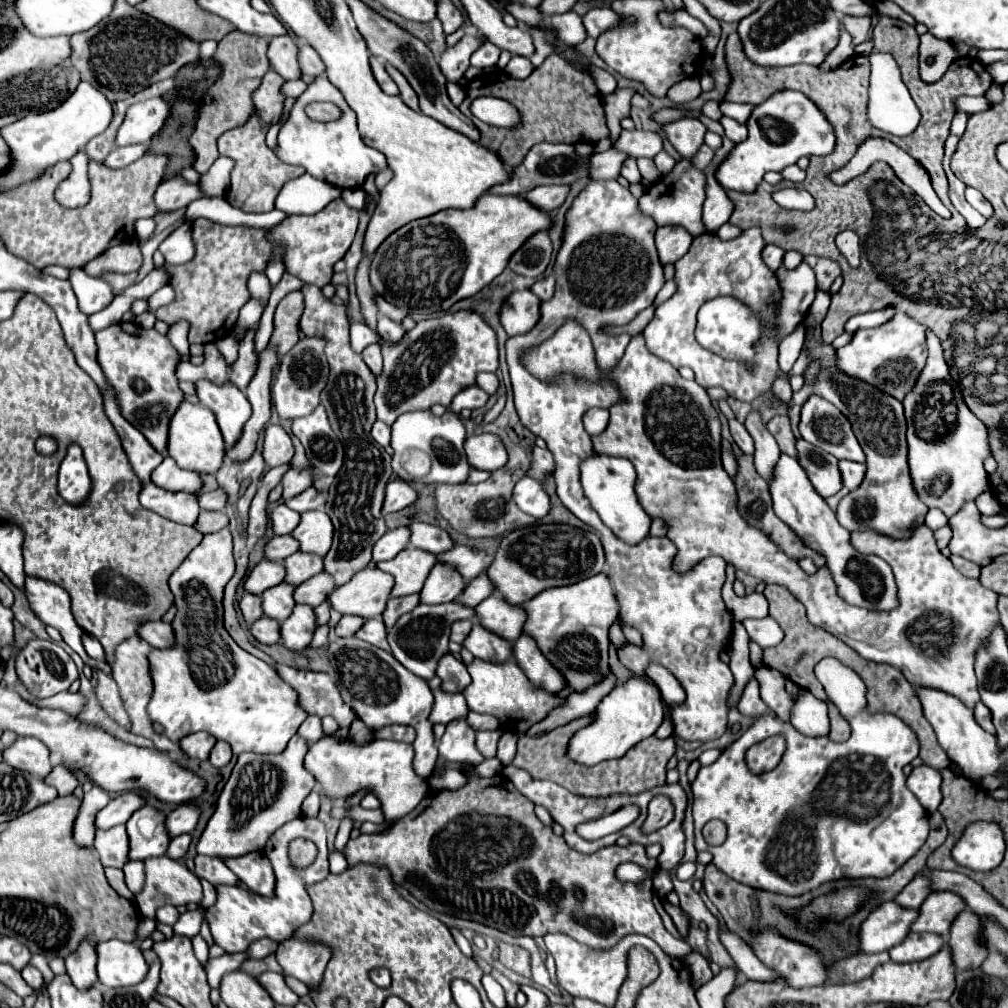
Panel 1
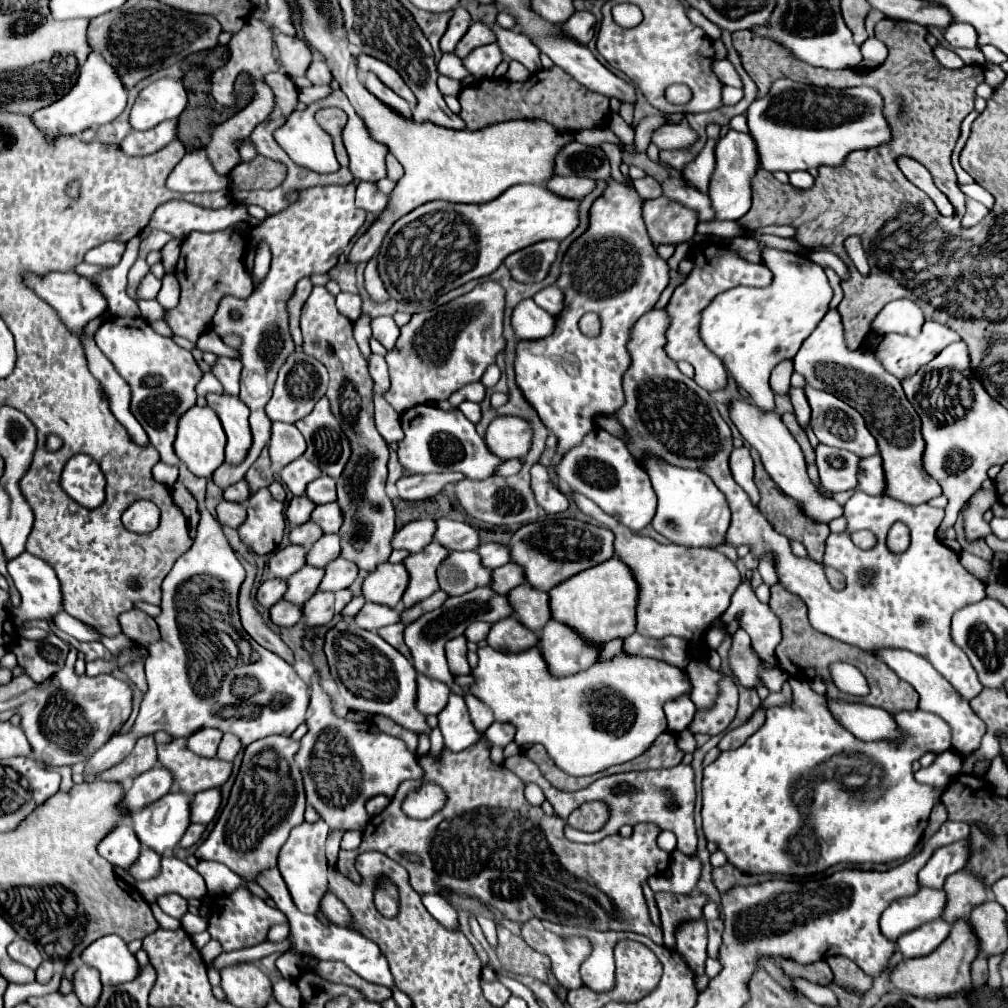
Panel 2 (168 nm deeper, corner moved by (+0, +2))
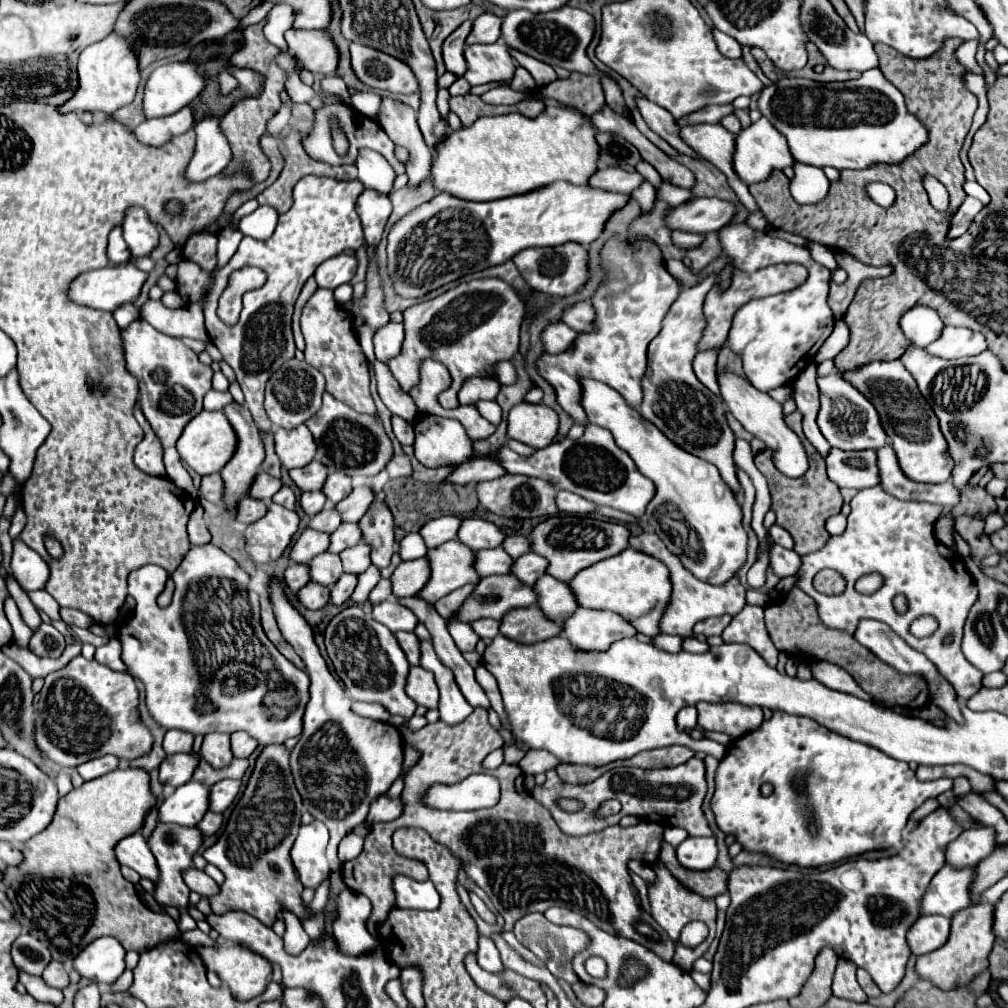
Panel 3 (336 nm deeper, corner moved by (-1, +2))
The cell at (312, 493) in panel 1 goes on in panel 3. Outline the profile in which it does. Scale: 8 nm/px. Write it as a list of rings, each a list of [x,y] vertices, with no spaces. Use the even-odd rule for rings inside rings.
[[[332,471],[328,475],[322,491],[324,491],[324,495],[328,497],[330,503],[338,503],[338,501],[342,501],[352,491],[352,481],[342,471]]]

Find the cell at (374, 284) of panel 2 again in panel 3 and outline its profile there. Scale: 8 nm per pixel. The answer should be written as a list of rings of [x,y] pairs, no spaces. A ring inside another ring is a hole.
[[[366,189],[356,201],[356,211],[362,221],[366,243],[380,243],[386,221],[392,213],[390,199],[374,193],[372,189]]]

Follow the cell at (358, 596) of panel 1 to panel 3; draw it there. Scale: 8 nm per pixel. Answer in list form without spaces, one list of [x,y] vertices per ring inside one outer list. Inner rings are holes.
[[[428,557],[402,561],[392,573],[392,593],[396,597],[412,597],[418,595],[430,579]]]

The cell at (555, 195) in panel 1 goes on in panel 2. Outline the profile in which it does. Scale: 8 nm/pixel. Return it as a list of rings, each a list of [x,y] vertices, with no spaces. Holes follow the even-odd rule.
[[[551,177],[545,185],[555,195],[561,195],[565,199],[581,199],[595,187],[595,181],[579,179],[579,177]]]

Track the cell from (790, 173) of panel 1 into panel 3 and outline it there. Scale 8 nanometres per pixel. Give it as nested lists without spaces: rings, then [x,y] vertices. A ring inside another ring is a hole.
[[[796,163],[794,173],[796,175],[790,181],[790,191],[798,203],[816,203],[828,193],[830,181],[820,167]]]

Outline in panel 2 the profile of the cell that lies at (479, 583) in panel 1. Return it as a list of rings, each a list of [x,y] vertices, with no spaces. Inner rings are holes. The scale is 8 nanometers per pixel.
[[[507,563],[503,567],[493,569],[493,577],[491,577],[491,589],[495,593],[505,595],[507,591],[511,591],[513,587],[517,587],[519,583],[523,583],[523,571],[521,567],[517,567],[515,563]]]

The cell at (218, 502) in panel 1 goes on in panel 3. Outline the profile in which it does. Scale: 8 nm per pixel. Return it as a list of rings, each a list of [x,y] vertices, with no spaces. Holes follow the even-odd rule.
[[[260,473],[256,477],[256,481],[252,483],[252,489],[250,489],[250,497],[256,497],[256,499],[262,499],[262,501],[270,501],[274,497],[274,493],[278,493],[282,489],[282,481],[268,475],[268,473]]]

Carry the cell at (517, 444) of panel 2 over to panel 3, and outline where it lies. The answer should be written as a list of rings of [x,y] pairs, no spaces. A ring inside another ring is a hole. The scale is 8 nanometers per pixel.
[[[518,403],[508,415],[508,437],[532,445],[534,449],[548,447],[558,435],[560,417],[548,405]]]

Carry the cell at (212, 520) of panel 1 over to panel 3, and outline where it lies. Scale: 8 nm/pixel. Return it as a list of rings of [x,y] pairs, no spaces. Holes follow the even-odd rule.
[[[246,497],[238,503],[238,511],[236,511],[236,519],[244,521],[244,523],[254,523],[258,519],[262,519],[266,515],[266,503],[254,497]]]

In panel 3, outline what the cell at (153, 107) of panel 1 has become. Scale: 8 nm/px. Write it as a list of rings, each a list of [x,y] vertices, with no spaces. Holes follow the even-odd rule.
[[[192,61],[166,63],[156,67],[144,89],[144,113],[148,119],[164,117],[186,107],[206,81]]]

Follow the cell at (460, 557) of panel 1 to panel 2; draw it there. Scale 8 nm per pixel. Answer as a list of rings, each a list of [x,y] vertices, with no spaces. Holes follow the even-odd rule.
[[[483,543],[477,547],[477,553],[481,557],[481,563],[483,567],[491,567],[491,569],[497,569],[505,563],[509,563],[509,547],[505,545],[497,545],[497,543]]]

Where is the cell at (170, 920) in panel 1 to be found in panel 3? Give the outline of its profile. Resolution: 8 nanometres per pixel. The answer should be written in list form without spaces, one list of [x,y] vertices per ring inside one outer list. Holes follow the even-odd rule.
[[[160,821],[156,823],[156,829],[152,831],[148,845],[158,861],[158,867],[160,867],[160,881],[158,881],[156,891],[154,891],[154,897],[160,905],[172,905],[180,911],[184,911],[188,907],[190,889],[184,883],[182,873],[192,867],[192,857],[198,853],[202,841],[204,841],[204,835],[198,827],[182,827],[176,823],[160,823]]]

